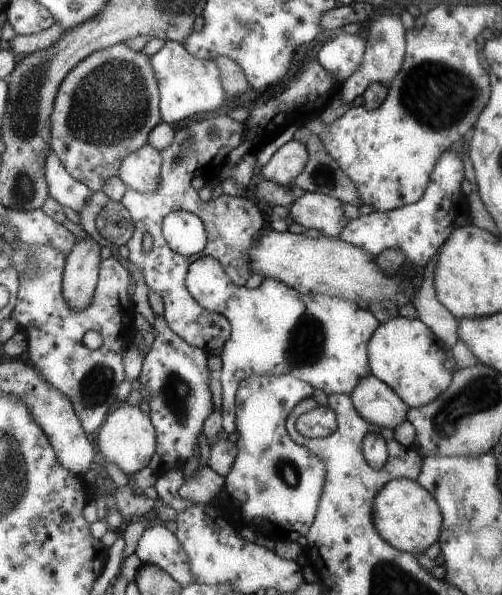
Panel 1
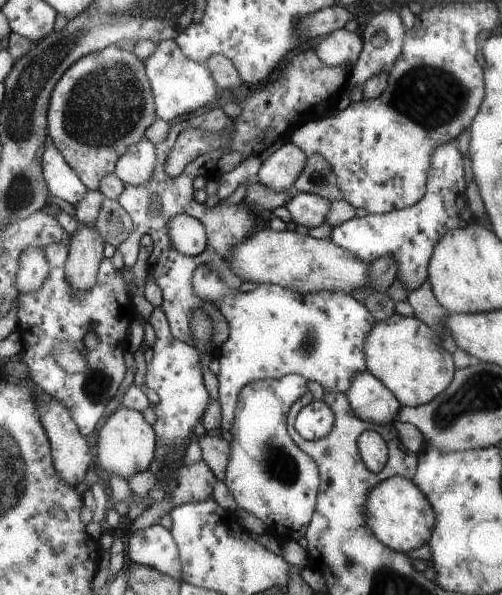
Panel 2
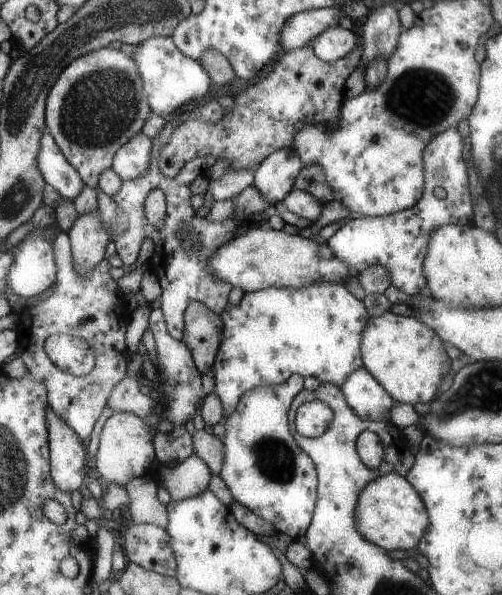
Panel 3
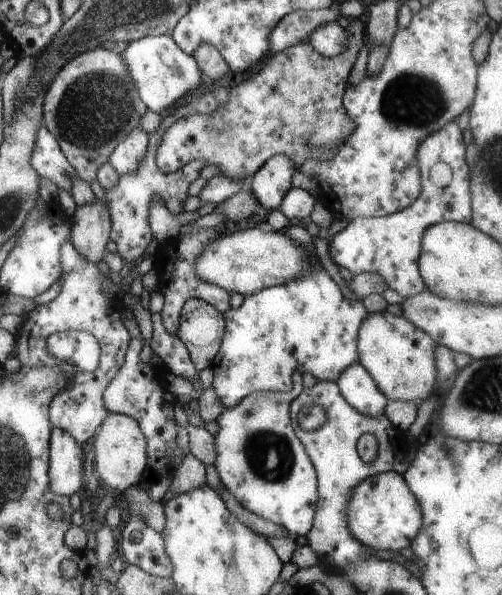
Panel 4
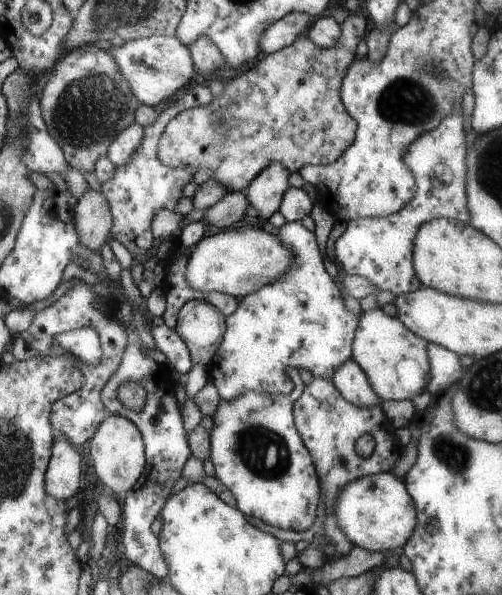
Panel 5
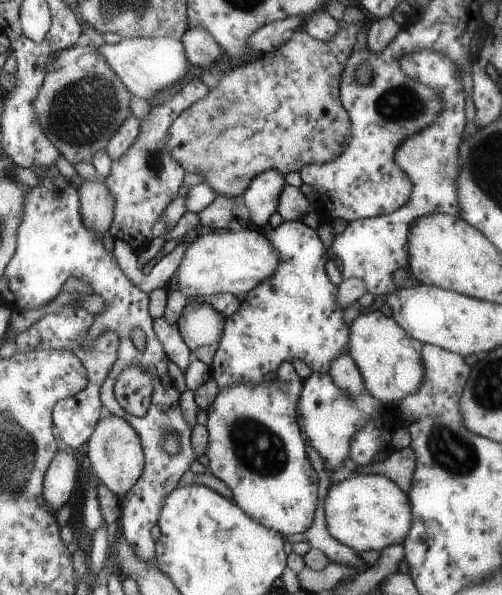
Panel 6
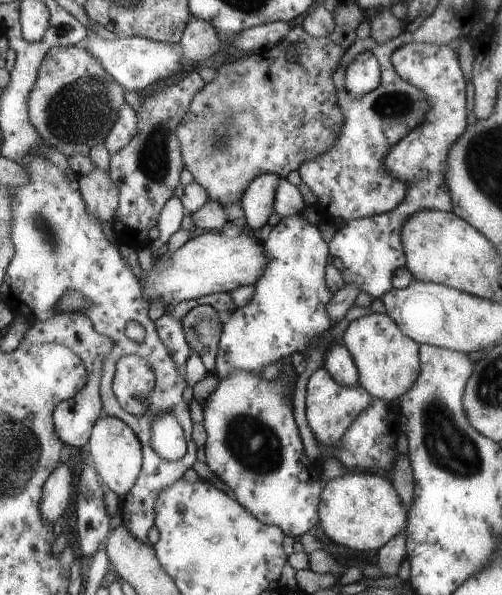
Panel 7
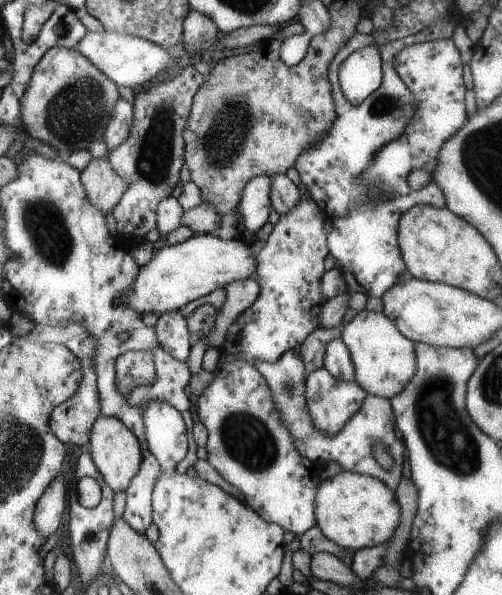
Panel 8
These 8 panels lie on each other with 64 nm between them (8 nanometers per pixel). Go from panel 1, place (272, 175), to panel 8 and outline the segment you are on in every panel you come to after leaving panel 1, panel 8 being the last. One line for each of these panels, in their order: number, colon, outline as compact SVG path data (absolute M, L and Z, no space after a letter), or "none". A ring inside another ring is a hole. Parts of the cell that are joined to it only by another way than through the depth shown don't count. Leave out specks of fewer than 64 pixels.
2: M291 140L283 148L279 148L261 168L259 182L275 192L293 190L295 182L301 178L303 170L307 168L307 154L297 148Z
3: M279 150L259 164L255 186L269 202L281 208L283 200L295 190L297 178L303 170L305 162L297 150Z
4: M273 156L255 176L249 190L259 198L263 208L277 210L283 206L289 192L295 188L293 180L299 166L291 156Z
5: M273 162L251 182L247 196L251 200L251 206L259 210L259 220L269 222L269 218L281 210L285 194L291 188L291 174L293 172L283 166L283 162Z
6: M267 170L257 176L253 186L243 194L245 206L251 210L251 222L257 228L265 228L275 212L281 206L281 194L287 186L287 176L281 170Z
7: M261 174L259 178L253 180L253 184L249 186L249 190L245 192L245 198L241 200L243 210L245 210L245 218L247 224L253 230L261 230L275 210L275 202L277 202L277 190L281 184L281 176L279 174Z
8: M257 176L249 186L245 186L245 194L241 200L241 218L249 234L257 234L267 222L273 208L273 178Z

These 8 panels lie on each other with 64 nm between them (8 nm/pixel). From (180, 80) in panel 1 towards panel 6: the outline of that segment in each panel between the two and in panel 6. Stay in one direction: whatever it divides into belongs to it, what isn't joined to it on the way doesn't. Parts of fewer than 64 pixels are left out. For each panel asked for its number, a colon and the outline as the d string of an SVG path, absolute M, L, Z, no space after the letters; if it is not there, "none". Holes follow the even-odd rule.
2: M163 40L157 44L157 50L145 60L147 76L155 90L155 104L157 104L157 116L159 120L171 122L173 118L179 120L179 116L189 116L189 112L197 114L199 108L207 106L209 102L219 98L219 86L213 76L213 72L207 68L207 64L189 60L177 40Z
3: M151 38L143 42L137 52L131 52L131 56L135 58L145 80L145 88L155 116L169 116L173 112L179 112L183 104L203 98L211 90L213 78L209 76L207 68L199 60L183 54L173 38Z
4: M147 36L143 40L137 40L127 46L123 58L133 74L133 80L141 88L141 98L145 100L149 110L155 110L157 114L161 114L179 98L183 98L185 94L189 94L191 90L203 84L201 74L205 72L201 70L197 58L185 52L177 44L175 36Z
5: M151 36L141 38L133 42L125 42L121 48L109 48L109 52L119 60L121 72L125 78L129 78L137 98L145 106L157 106L165 102L169 96L173 96L177 90L181 90L185 84L189 84L195 78L195 58L191 48L181 42L177 36Z
6: M131 38L121 40L119 44L103 44L101 54L113 66L113 70L121 76L121 80L129 86L129 90L143 100L153 98L165 88L171 88L185 74L189 74L191 60L187 56L187 46L177 38Z

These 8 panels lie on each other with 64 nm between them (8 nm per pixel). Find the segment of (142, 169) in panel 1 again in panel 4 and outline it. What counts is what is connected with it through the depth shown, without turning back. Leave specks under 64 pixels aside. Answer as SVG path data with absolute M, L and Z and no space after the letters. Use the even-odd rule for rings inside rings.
M137 128L115 152L111 164L121 176L131 176L139 170L141 162L147 158L151 148L151 134L143 128Z

